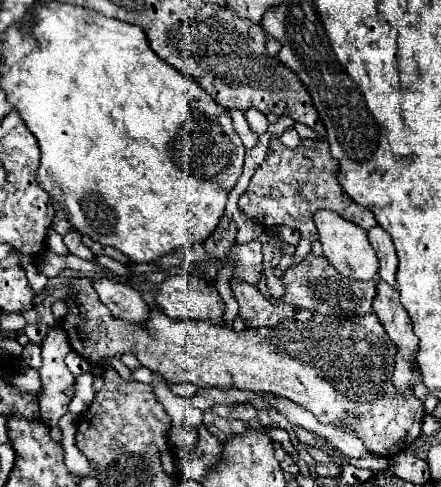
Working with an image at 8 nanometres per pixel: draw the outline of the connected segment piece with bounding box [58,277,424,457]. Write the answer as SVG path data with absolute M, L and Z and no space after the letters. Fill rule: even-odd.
M72 277L66 291L68 295L62 301L68 307L68 313L60 319L58 325L68 333L70 347L90 365L108 369L112 367L112 357L130 353L138 357L144 367L160 373L168 383L194 383L202 389L236 387L254 393L274 393L306 407L320 423L344 421L372 453L380 453L384 457L404 451L420 437L424 407L420 399L414 397L414 393L400 393L394 389L392 371L396 345L388 339L374 313L360 317L324 317L316 313L310 321L290 319L274 327L258 327L236 333L226 325L214 325L208 321L174 321L158 307L150 307L150 315L144 323L112 317L112 313L108 313L108 307L98 299L98 293L92 287L92 279L88 277ZM348 411L354 411L358 419L348 419Z

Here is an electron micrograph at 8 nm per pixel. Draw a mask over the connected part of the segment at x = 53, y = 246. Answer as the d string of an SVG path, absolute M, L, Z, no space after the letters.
M52 227L48 229L46 243L48 243L50 251L54 251L54 253L58 253L58 255L66 255L66 253L68 253L68 249L66 249L66 245L64 245L64 241L62 241L62 235L60 235L58 231L54 231Z

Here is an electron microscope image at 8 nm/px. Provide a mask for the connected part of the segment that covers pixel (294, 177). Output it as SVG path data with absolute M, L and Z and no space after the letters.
M270 139L268 155L264 163L256 169L256 173L250 179L250 185L246 193L240 195L238 207L244 211L250 219L254 219L262 227L278 227L288 225L296 231L300 231L302 239L316 241L316 225L312 223L312 215L320 209L336 211L340 217L360 225L362 229L370 229L376 225L374 215L368 209L362 209L356 205L340 187L336 175L338 175L338 161L330 155L328 143L324 141L310 141L304 139L300 147L288 149L280 143L280 139Z

